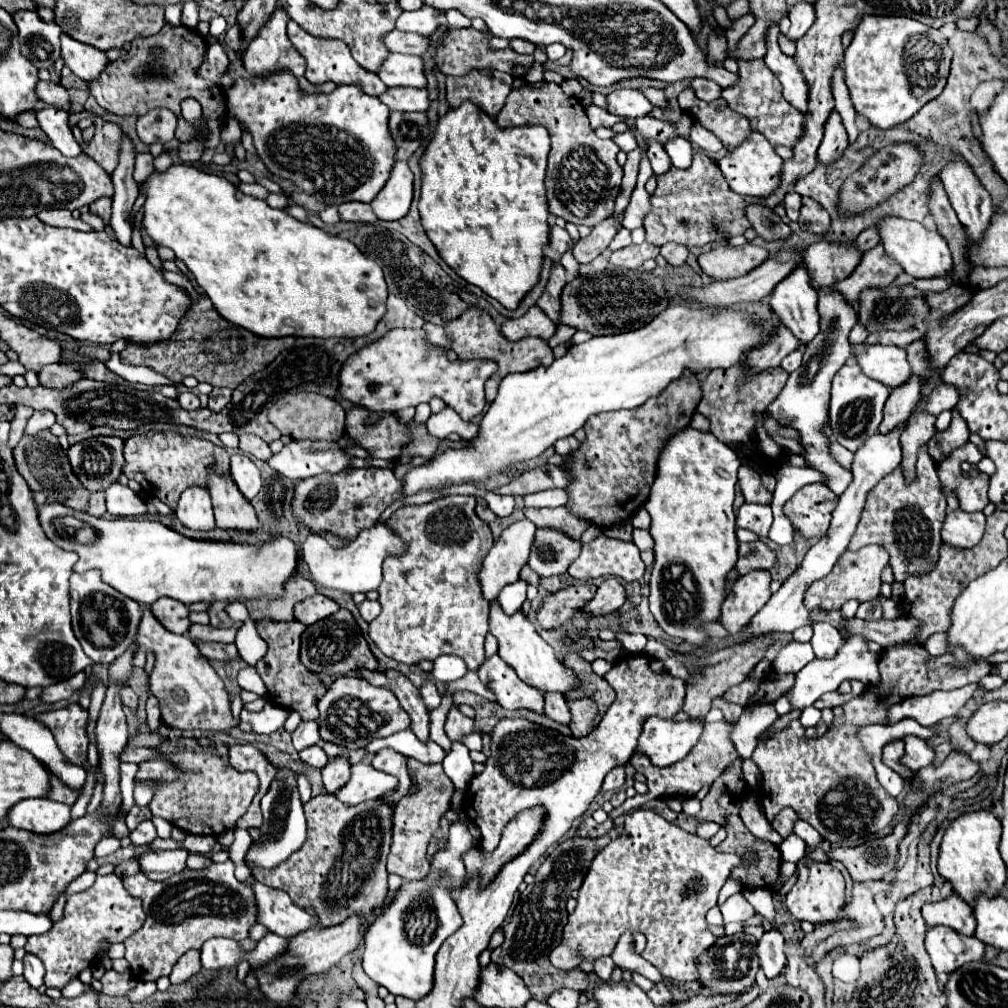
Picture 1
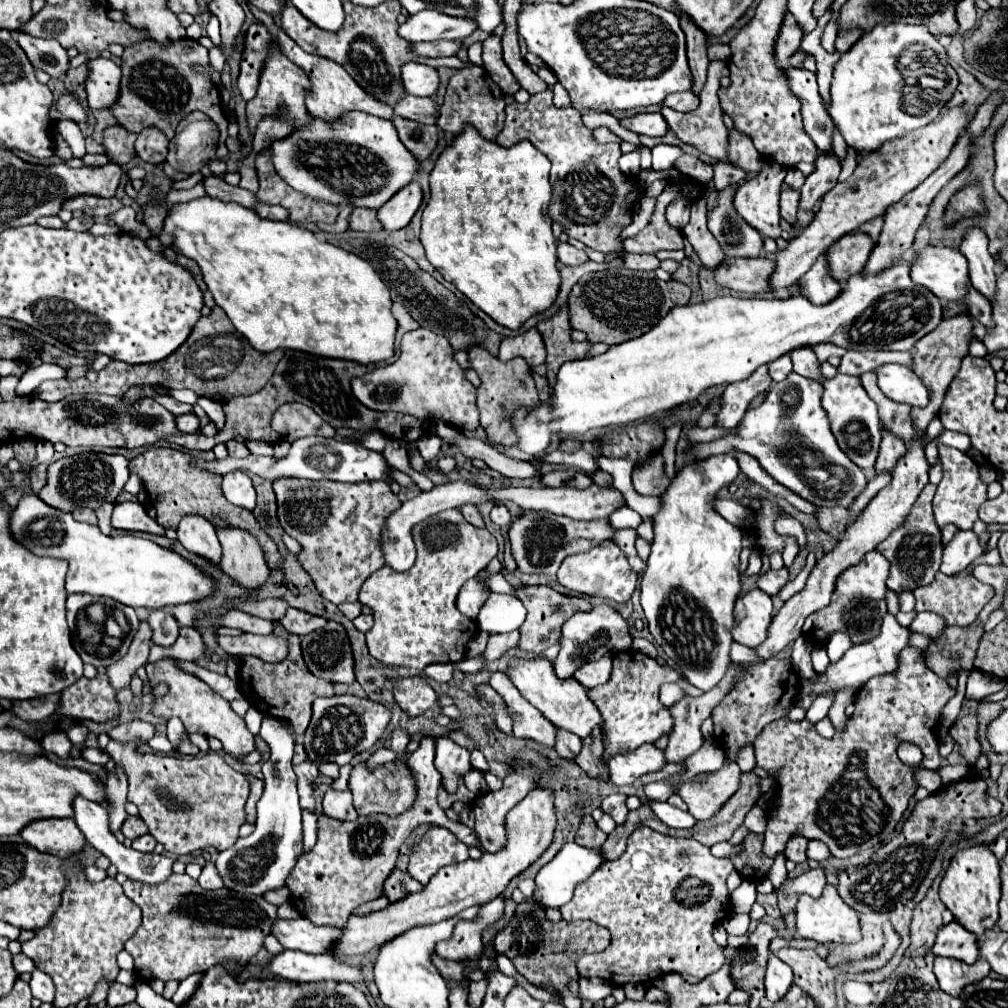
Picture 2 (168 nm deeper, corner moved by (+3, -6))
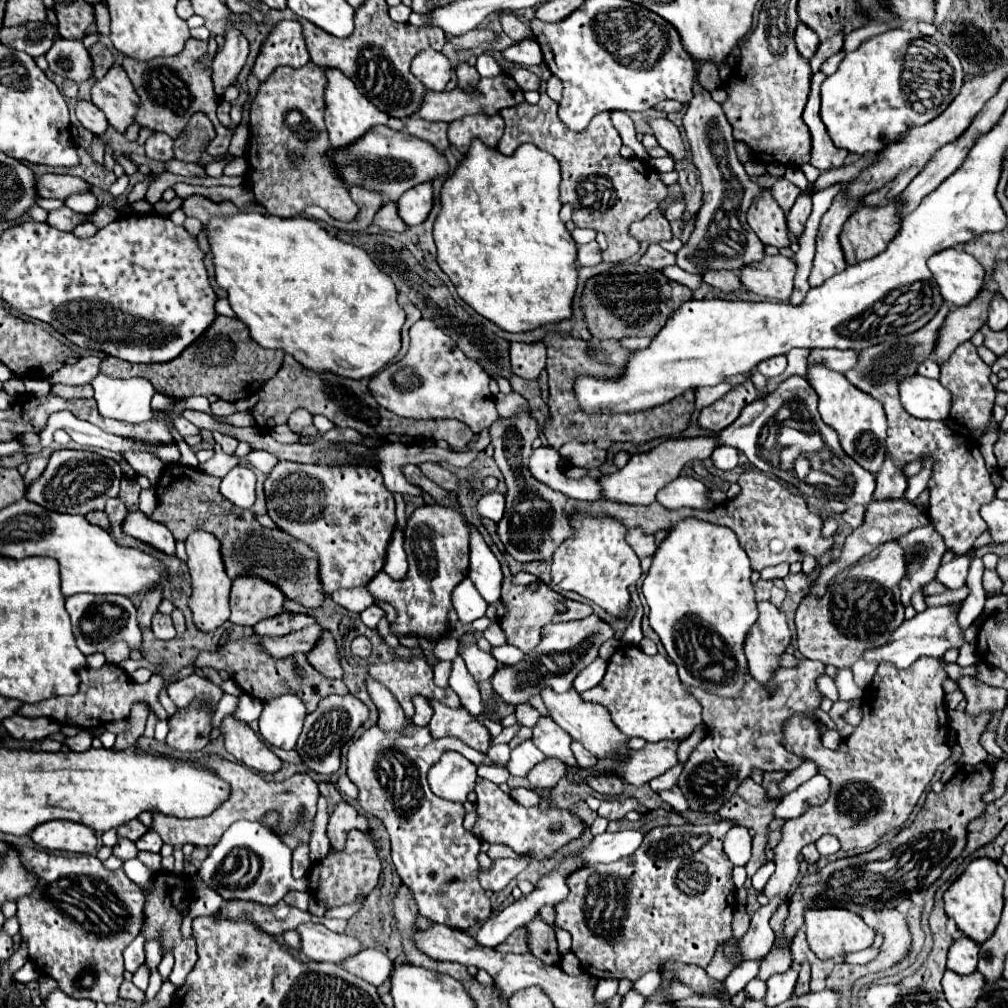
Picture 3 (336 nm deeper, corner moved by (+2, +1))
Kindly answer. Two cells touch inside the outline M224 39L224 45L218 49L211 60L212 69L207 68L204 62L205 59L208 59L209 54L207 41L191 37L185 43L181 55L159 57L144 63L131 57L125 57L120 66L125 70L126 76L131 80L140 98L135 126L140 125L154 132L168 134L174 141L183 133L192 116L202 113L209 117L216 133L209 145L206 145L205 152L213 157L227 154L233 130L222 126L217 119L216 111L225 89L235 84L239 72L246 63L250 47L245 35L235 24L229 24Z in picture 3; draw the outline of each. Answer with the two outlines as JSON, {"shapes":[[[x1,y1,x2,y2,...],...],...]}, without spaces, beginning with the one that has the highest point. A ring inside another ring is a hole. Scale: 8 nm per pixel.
{"shapes":[[[229,24,224,39,224,45,211,60,213,91,219,102,225,89,235,84,250,49,248,40,235,24]],[[190,37,189,40,187,40,187,43,185,43,181,55,167,58,159,57,144,63,131,57,125,57,123,64,120,66,125,70,126,76,131,80,131,84,140,98,135,118,135,126,138,127,140,125,141,127,149,128,149,130,153,130,154,132,168,134,174,141,181,133,183,133,184,128,187,127,187,123,190,122,192,116,196,115,196,113,202,113,209,117,210,123,213,123,214,132,216,133,213,139,209,142,209,145,206,145,205,152,213,157,218,157,227,154,233,130,222,126,219,119,217,119,216,111,219,101,213,91,212,69,207,68,207,64,204,62,205,59,208,59,209,52,207,49,208,46,206,40,198,40]]]}

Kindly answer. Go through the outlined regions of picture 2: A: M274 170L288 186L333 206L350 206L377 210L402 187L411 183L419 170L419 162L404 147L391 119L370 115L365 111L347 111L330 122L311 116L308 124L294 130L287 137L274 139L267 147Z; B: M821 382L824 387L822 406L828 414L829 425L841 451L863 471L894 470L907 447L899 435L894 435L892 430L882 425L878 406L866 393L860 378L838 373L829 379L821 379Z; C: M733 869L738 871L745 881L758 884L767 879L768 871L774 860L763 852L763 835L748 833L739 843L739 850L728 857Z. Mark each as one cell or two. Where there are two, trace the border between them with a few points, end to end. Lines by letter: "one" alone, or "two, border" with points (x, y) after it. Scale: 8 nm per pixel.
A: one
B: two, border (884, 427), (880, 431), (880, 442), (874, 461), (874, 470)
C: one

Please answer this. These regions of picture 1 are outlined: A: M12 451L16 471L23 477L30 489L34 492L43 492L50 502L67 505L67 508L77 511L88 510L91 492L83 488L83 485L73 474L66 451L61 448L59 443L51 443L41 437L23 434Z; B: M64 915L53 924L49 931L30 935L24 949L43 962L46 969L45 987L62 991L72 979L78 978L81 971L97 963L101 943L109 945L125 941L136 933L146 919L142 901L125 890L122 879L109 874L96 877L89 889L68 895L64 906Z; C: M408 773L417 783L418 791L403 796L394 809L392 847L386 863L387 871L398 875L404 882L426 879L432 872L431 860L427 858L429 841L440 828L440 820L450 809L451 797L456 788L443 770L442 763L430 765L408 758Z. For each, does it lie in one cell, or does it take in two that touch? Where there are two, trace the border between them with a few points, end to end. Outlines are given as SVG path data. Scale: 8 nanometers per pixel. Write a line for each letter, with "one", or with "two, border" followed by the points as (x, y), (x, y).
A: one
B: one
C: one

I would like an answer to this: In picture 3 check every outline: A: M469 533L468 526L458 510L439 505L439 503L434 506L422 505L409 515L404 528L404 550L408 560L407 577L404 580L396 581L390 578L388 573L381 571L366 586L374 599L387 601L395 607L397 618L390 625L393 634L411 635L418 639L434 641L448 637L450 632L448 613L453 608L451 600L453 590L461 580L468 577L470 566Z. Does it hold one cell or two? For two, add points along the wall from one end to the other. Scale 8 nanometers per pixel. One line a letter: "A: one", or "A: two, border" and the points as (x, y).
A: one

